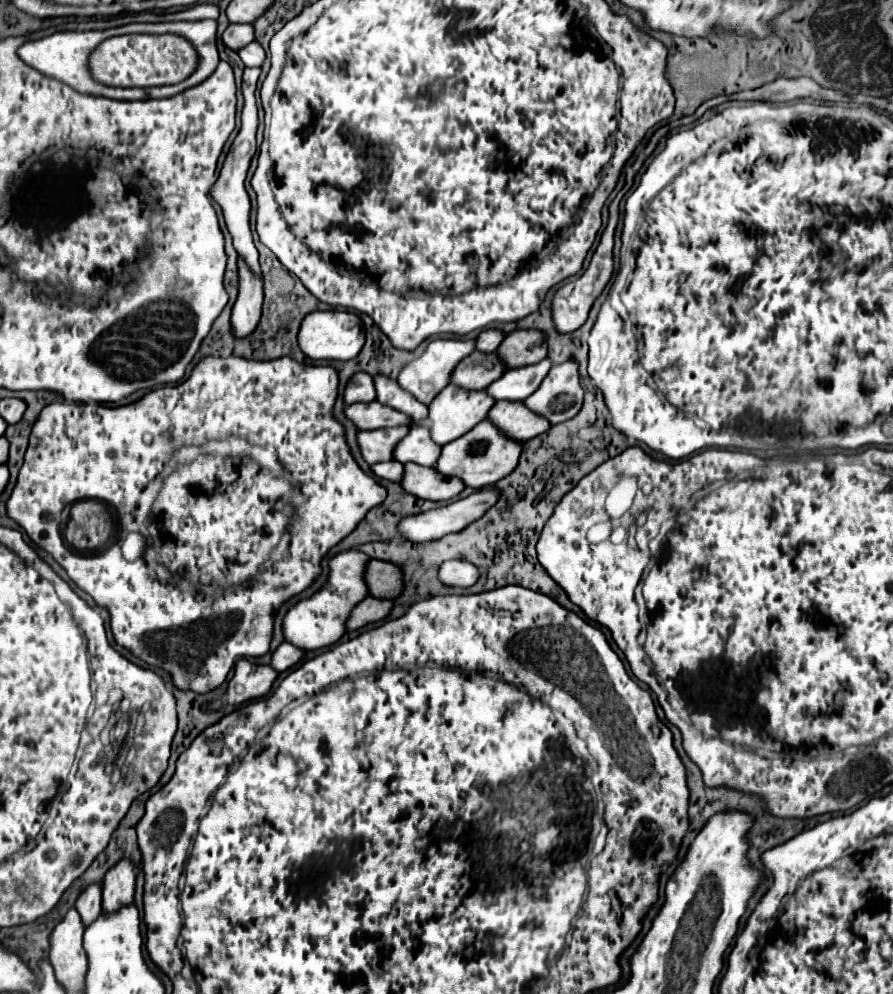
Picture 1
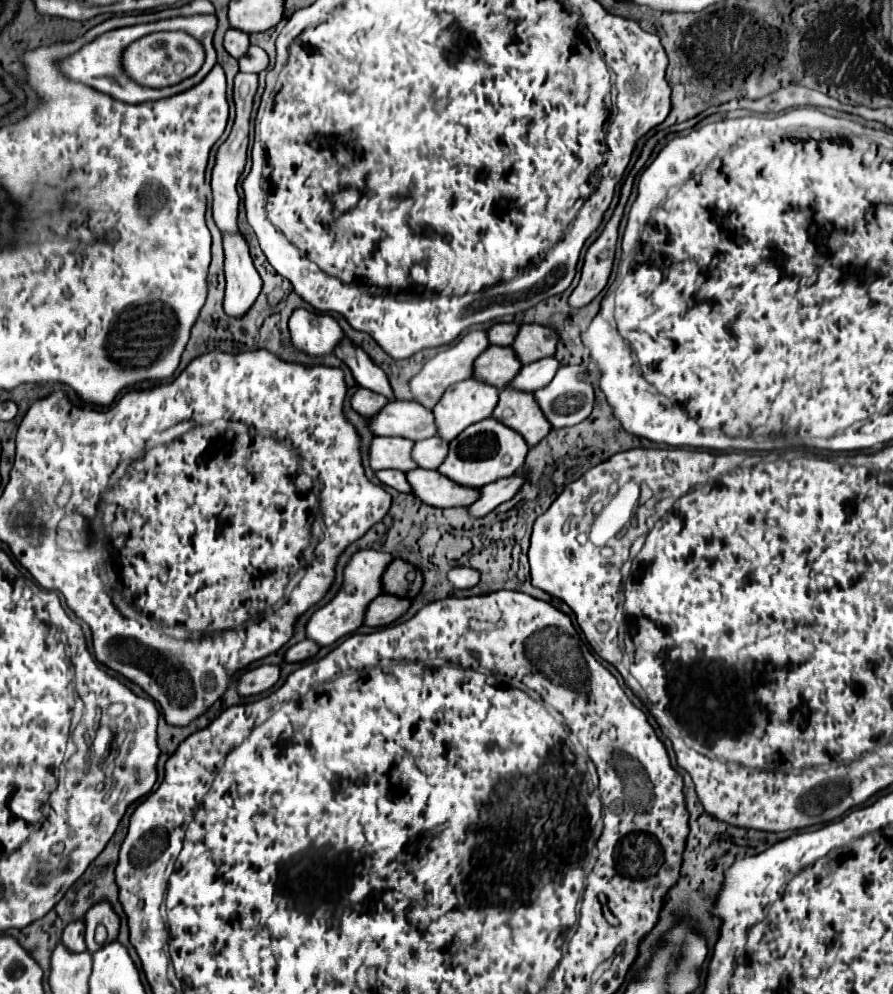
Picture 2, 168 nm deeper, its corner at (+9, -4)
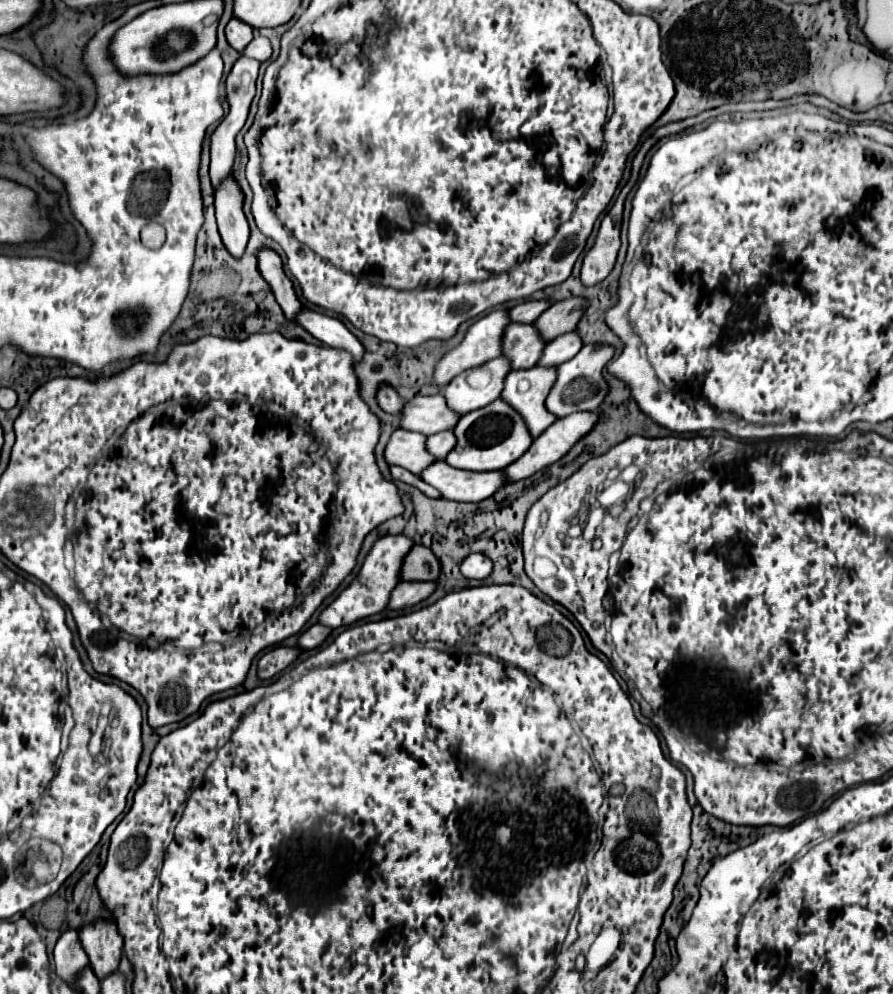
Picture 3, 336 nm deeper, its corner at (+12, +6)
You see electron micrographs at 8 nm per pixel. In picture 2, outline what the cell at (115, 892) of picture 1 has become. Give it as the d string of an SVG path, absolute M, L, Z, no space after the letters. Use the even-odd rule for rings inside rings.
M100 902L96 906L92 906L88 912L86 912L86 918L84 918L84 924L86 924L86 946L88 946L88 952L96 952L96 948L100 948L96 942L94 942L94 932L96 932L96 926L98 924L104 924L106 930L108 930L108 942L116 940L118 938L118 928L120 928L120 918L116 916L116 912L112 910L112 906L108 902Z

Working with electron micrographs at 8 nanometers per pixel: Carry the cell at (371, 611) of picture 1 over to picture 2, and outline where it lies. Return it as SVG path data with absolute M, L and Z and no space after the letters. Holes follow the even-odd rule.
M380 594L368 606L364 624L366 626L388 626L394 620L398 620L402 614L406 614L410 604L412 602L408 598L398 598L398 596L392 596L392 594Z

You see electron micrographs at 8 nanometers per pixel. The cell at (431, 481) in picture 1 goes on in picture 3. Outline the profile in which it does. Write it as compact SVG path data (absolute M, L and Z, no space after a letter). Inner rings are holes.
M443 460L429 464L419 476L437 488L441 492L441 498L455 502L479 502L493 496L501 486L505 486L505 474L501 470L493 474L467 472L451 468Z

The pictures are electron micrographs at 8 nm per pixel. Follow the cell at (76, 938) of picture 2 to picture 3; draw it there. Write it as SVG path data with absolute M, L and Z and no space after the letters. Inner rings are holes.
M69 928L59 936L53 954L55 954L55 966L59 978L73 978L73 974L77 974L81 966L89 964L75 928Z

